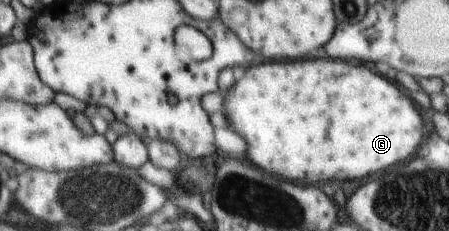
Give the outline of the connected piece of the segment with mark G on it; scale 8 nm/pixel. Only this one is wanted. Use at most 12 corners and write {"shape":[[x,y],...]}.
{"shape":[[343,60],[251,66],[225,96],[253,166],[299,184],[409,158],[407,91]]}

